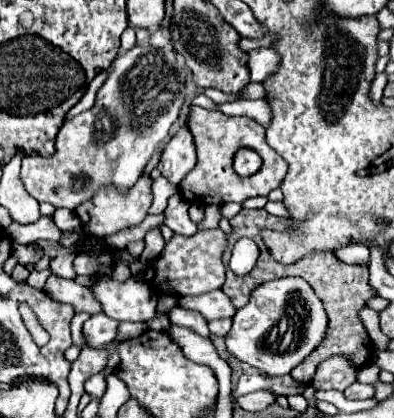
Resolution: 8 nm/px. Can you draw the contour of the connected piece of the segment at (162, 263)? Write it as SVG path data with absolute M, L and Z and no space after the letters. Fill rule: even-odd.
M221 229L197 231L193 237L173 235L173 239L165 245L163 253L155 261L155 277L151 279L153 289L169 291L179 297L183 295L199 295L213 289L221 289L226 278L226 267L221 259L221 249L225 249L225 233Z

